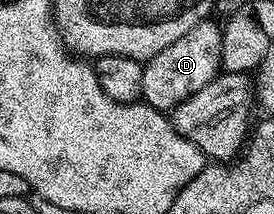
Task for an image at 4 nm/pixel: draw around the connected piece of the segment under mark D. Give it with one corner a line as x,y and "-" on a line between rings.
205,20
194,24
186,36
174,40
170,48
162,48
158,56
144,62
142,72
142,92
140,98
161,112
171,112
182,100
194,96
198,88
206,88
210,80
214,80
221,73
220,53
222,52
223,29
215,26
212,20

